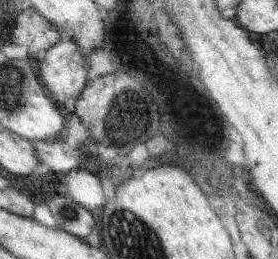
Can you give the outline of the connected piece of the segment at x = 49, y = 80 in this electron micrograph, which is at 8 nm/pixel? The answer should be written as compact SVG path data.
M75 39L61 41L47 51L45 61L37 65L37 71L51 97L73 109L75 103L69 103L69 99L79 99L89 85L89 55L81 53Z

